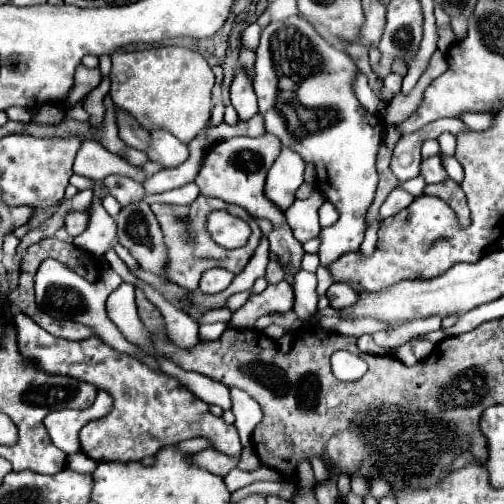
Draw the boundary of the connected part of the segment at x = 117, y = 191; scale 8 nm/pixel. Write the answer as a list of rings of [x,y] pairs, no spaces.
[[[113,174],[113,176],[103,178],[103,184],[107,186],[109,194],[117,198],[117,202],[119,202],[121,206],[145,196],[143,186],[141,186],[139,182],[135,182],[135,180],[131,180],[131,178],[127,178],[127,176],[117,176],[117,174]]]

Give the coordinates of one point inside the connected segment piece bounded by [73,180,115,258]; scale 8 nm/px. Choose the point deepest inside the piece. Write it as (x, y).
(97, 239)

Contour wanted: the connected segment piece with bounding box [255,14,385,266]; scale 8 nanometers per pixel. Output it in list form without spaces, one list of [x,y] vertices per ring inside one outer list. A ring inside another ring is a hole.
[[[297,14],[283,22],[271,22],[267,28],[263,28],[255,54],[255,94],[259,102],[259,114],[265,122],[265,130],[275,134],[285,146],[301,154],[307,164],[315,166],[316,188],[325,192],[325,198],[339,210],[339,220],[319,232],[321,244],[317,254],[321,258],[321,264],[329,266],[343,254],[357,252],[363,242],[365,212],[373,202],[373,194],[377,188],[375,154],[381,142],[381,134],[384,134],[383,121],[379,116],[369,114],[359,104],[353,92],[353,80],[359,74],[359,68],[353,58],[347,52],[325,42],[303,16]],[[379,121],[383,126],[375,128]]]

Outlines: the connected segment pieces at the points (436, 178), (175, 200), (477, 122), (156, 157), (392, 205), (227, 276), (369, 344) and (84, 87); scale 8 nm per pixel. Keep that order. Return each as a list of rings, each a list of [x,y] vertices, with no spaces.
[[[431,156],[431,158],[423,160],[421,162],[421,174],[423,174],[427,184],[439,184],[439,182],[445,182],[449,178],[439,156]]]
[[[185,184],[181,188],[161,192],[161,194],[151,194],[145,198],[145,202],[163,202],[163,204],[191,204],[199,196],[199,186],[195,184]]]
[[[467,112],[461,116],[463,122],[467,122],[467,126],[471,126],[471,130],[489,130],[493,126],[493,120],[487,112]]]
[[[159,130],[151,134],[151,146],[147,150],[149,160],[163,164],[165,168],[173,168],[183,164],[189,158],[187,144],[179,142],[173,134],[167,134],[165,130]]]
[[[393,188],[391,192],[389,192],[389,196],[387,196],[387,200],[383,202],[383,206],[381,206],[381,218],[385,220],[385,218],[389,218],[389,216],[393,216],[395,212],[399,212],[401,208],[407,208],[411,202],[413,202],[413,194],[409,194],[407,190],[403,190],[403,188]]]
[[[211,268],[203,274],[201,282],[199,282],[199,290],[203,294],[217,294],[221,290],[225,290],[231,282],[233,282],[235,274],[231,274],[229,270],[223,268]]]
[[[363,334],[363,336],[357,340],[357,346],[359,346],[359,350],[361,350],[363,354],[385,354],[385,352],[387,352],[385,348],[381,348],[381,346],[377,346],[377,344],[373,342],[371,334]]]
[[[79,66],[75,72],[75,86],[71,88],[71,94],[67,98],[67,104],[75,104],[79,102],[83,96],[87,96],[99,82],[101,82],[101,70],[99,68],[87,68],[87,66]]]

